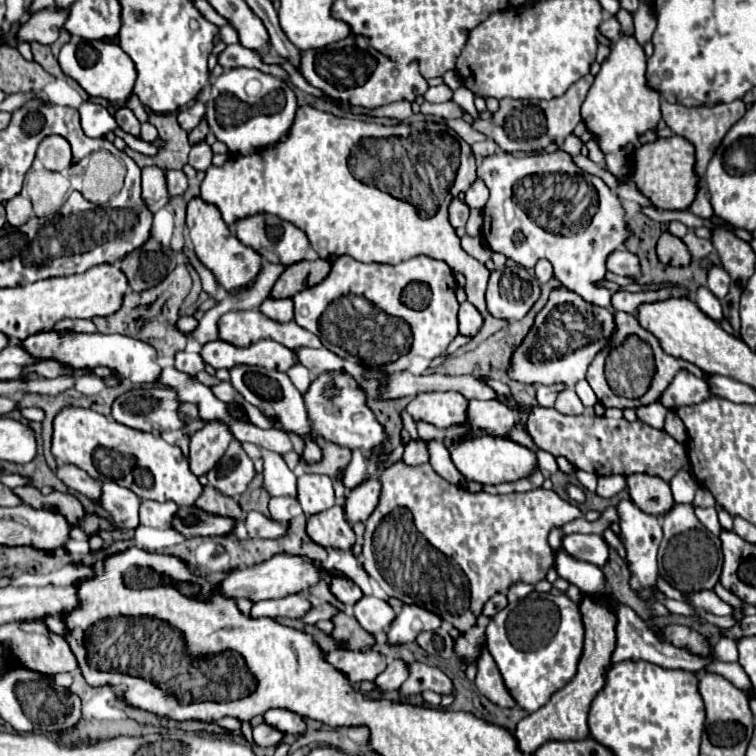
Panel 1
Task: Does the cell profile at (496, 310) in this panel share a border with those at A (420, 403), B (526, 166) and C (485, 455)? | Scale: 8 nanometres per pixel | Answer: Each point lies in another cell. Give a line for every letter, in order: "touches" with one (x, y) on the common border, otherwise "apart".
A: apart
B: touches (521, 266)
C: apart

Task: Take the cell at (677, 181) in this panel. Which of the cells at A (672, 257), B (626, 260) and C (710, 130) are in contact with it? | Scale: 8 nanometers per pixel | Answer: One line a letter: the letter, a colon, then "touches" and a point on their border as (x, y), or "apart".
A: apart
B: apart
C: touches (694, 164)

